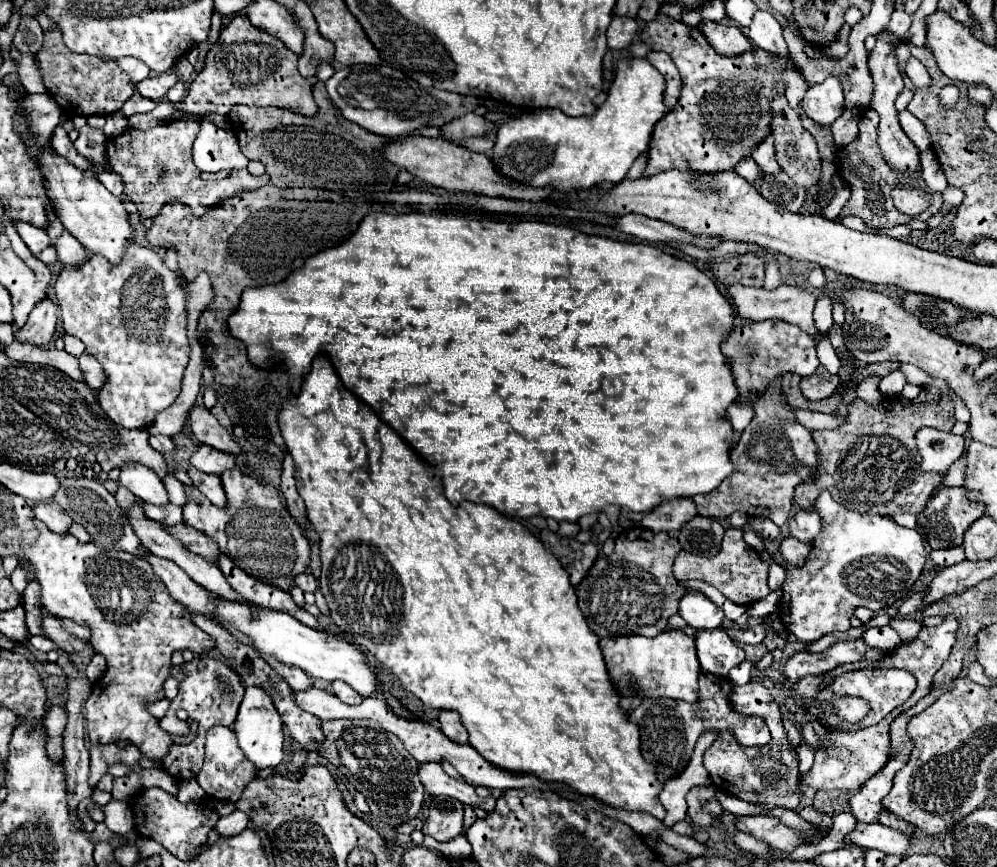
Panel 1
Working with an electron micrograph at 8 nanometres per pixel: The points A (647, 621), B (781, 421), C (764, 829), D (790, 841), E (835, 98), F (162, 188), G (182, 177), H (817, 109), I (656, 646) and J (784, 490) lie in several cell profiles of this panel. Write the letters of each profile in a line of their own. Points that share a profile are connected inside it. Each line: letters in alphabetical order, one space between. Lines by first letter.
A
B J
C D
E H
F G
I

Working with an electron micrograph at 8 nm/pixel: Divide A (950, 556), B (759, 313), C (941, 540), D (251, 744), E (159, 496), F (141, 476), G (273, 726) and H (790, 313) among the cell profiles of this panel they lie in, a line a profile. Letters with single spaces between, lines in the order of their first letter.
A
B H
C
D G
E F

